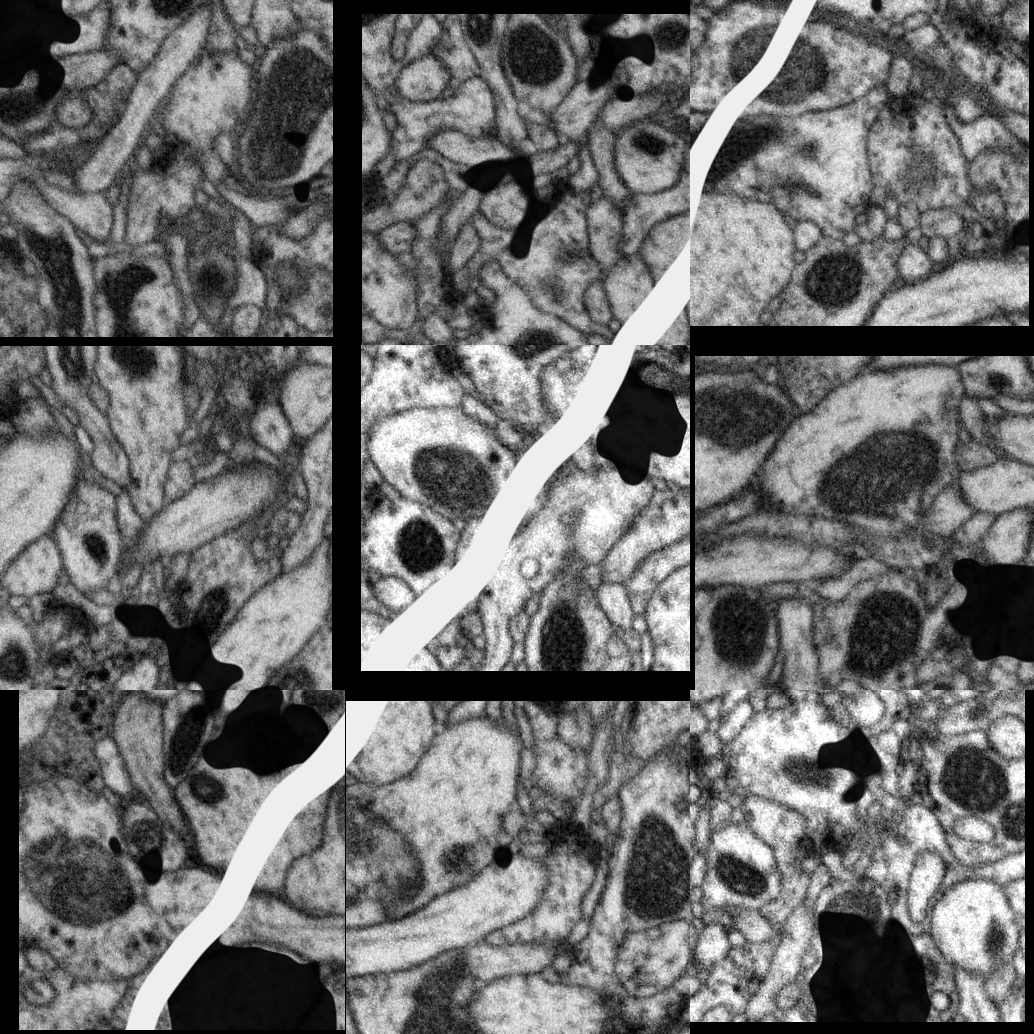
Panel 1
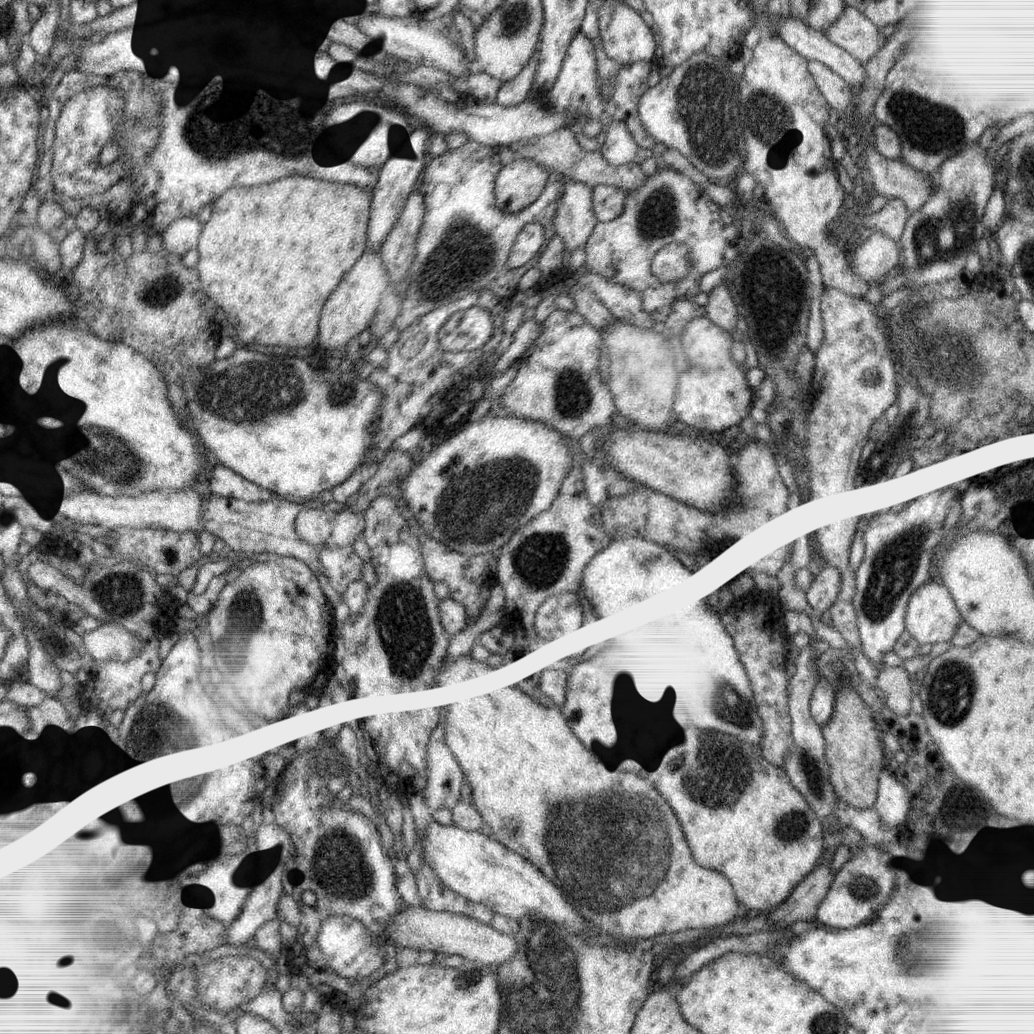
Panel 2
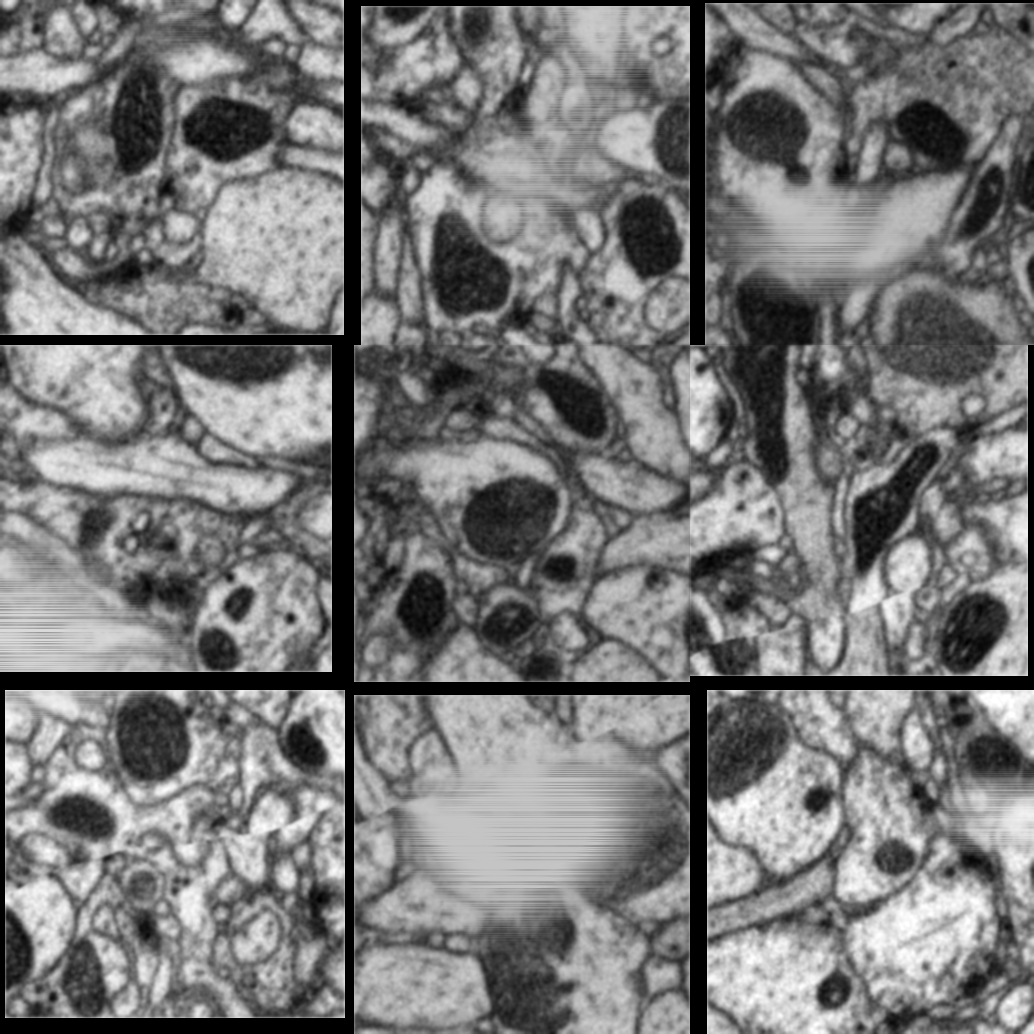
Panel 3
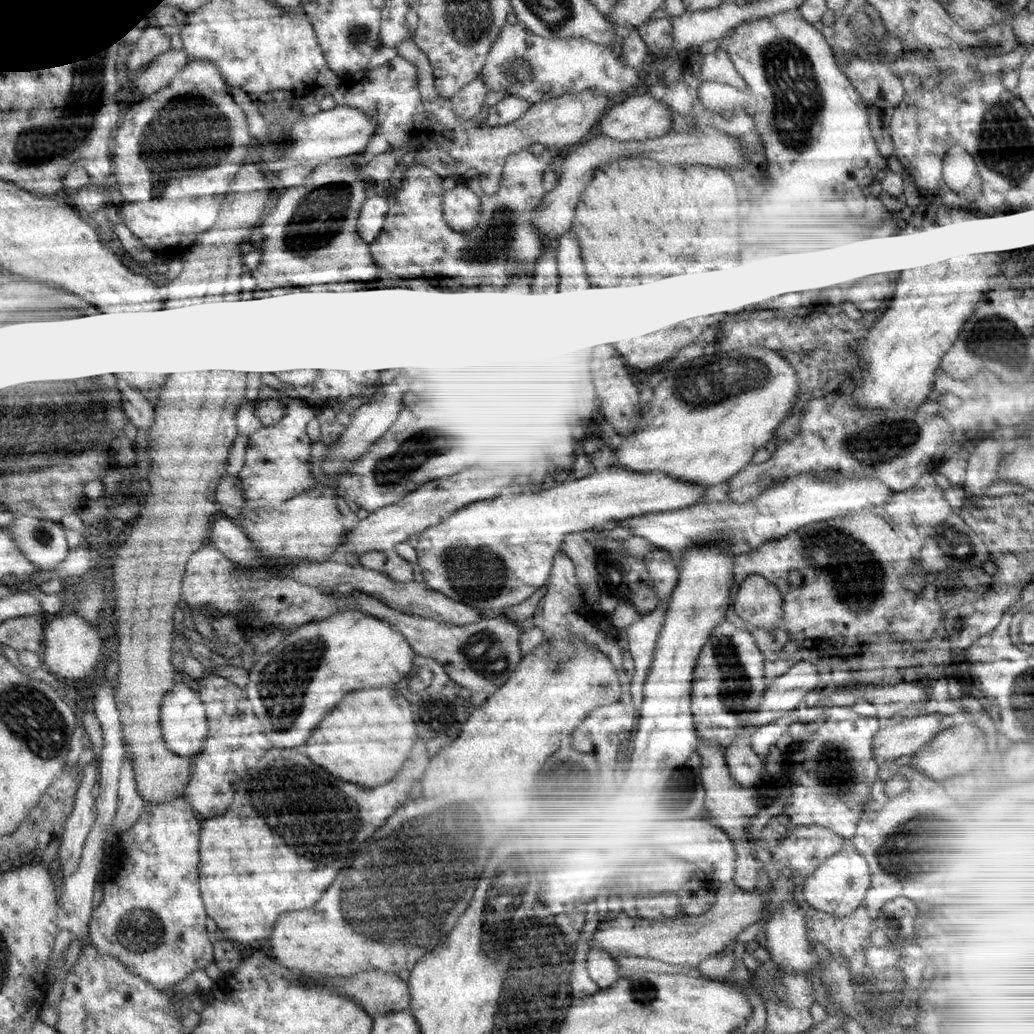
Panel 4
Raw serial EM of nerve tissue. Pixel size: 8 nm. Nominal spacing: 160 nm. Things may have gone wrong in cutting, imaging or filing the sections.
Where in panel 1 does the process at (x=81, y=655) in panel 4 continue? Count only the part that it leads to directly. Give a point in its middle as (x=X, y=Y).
(x=37, y=569)

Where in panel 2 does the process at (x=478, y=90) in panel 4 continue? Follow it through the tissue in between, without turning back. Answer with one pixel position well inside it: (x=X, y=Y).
(x=510, y=37)

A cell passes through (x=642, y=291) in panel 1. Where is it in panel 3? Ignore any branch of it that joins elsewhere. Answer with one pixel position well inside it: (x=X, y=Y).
(x=373, y=326)

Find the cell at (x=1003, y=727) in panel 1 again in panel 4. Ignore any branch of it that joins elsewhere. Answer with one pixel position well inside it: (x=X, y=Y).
(x=957, y=750)

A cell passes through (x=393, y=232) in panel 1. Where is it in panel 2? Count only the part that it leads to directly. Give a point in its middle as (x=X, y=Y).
(x=608, y=202)

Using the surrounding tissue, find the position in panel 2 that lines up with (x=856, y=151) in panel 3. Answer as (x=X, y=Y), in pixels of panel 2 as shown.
(x=845, y=133)

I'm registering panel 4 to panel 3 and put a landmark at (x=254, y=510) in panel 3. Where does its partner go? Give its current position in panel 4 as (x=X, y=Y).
(x=703, y=554)

